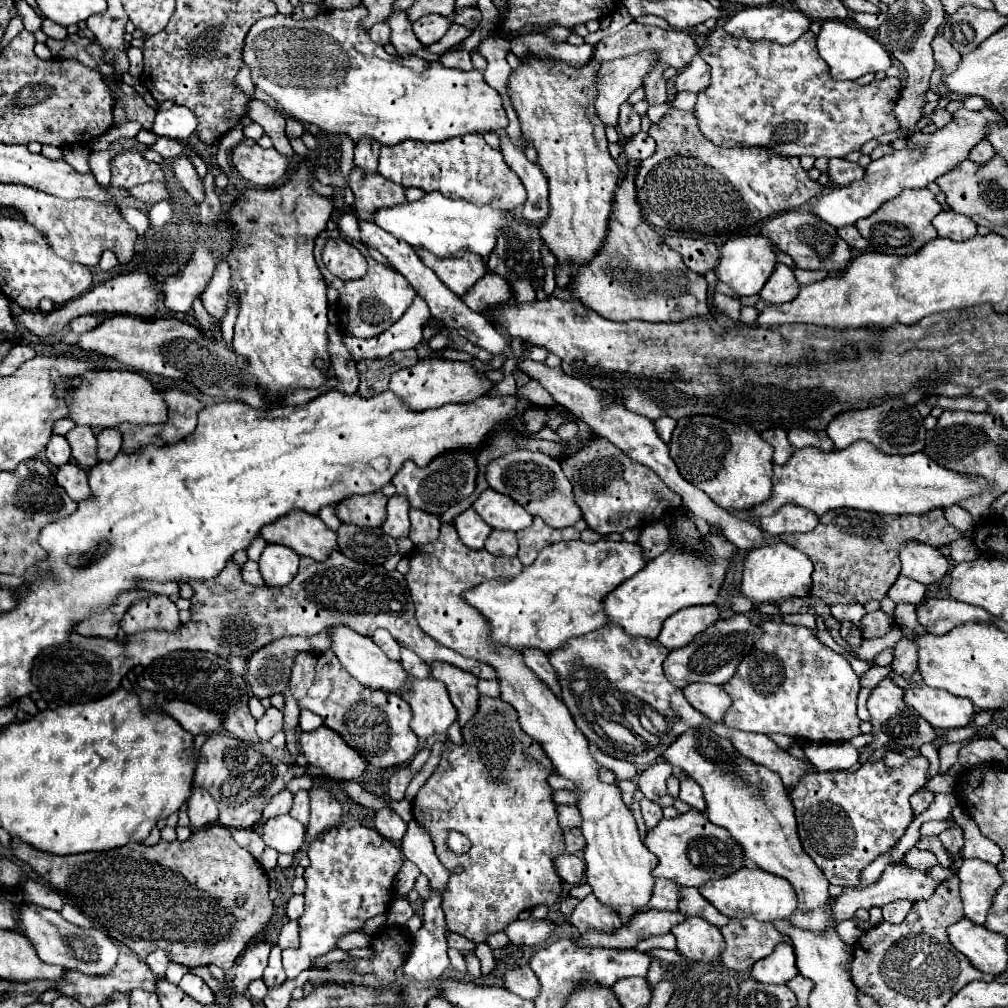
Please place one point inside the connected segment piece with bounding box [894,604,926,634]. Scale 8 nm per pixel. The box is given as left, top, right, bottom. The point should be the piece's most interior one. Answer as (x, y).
(906, 615)

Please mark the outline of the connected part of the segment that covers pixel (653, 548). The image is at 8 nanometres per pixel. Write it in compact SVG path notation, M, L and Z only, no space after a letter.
M650 522L648 526L644 526L638 544L644 548L644 556L648 560L660 556L670 544L670 532L668 532L666 524L664 522Z

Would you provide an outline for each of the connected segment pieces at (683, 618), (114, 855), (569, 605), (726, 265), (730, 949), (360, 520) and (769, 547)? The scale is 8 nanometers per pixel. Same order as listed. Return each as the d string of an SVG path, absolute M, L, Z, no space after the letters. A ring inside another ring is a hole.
M714 604L708 606L690 606L672 614L658 636L658 642L668 650L686 646L696 634L704 632L718 620L718 608Z
M220 824L192 832L186 842L158 842L156 846L132 842L108 852L72 856L40 852L20 838L12 838L10 846L18 860L30 864L64 896L66 904L76 906L96 928L126 944L140 958L162 948L172 962L182 966L216 964L228 970L274 912L264 868L252 854L236 846L232 832ZM238 896L248 896L244 906L236 906Z
M582 540L558 542L540 550L538 558L530 566L524 566L516 580L484 582L464 596L468 604L478 608L492 624L494 642L508 644L514 650L534 646L552 652L564 646L568 638L584 636L606 626L608 616L602 608L604 598L644 564L642 548L624 540L598 540L594 544Z
M760 234L758 236L738 236L738 238L728 240L722 246L720 262L716 266L716 276L720 282L730 284L730 288L734 288L740 296L752 296L762 290L768 276L774 272L776 264L778 264L776 250L768 238L764 238Z
M732 918L728 926L720 928L720 932L726 940L722 964L734 972L750 970L758 960L766 958L776 944L790 942L772 922L760 922L754 918Z
M382 492L352 496L336 506L336 516L344 524L354 524L360 528L376 528L386 518L386 502L388 498Z
M784 542L764 544L748 552L744 560L740 592L750 600L754 600L756 604L778 604L794 596L804 598L812 586L810 574L812 574L812 562L806 554L800 554L800 550L786 546Z

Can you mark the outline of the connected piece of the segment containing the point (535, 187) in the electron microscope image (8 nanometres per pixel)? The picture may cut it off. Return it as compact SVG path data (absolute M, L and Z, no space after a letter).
M498 130L502 138L502 154L506 164L516 172L516 176L522 180L526 188L526 204L522 208L522 216L530 222L542 224L548 218L550 206L548 206L548 180L544 178L542 170L534 164L528 162L524 156L524 148L516 148L508 136L506 130Z

